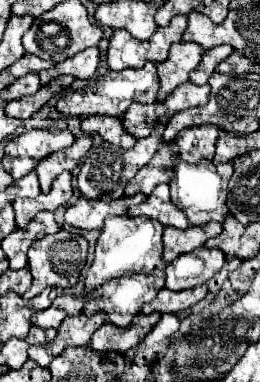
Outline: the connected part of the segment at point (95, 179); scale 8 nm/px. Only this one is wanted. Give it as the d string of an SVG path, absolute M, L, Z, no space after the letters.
M157 124L152 130L152 136L148 136L146 140L136 140L136 146L132 150L122 150L116 146L110 146L106 142L100 140L100 136L94 136L94 144L88 150L88 156L84 158L80 172L76 176L76 184L78 190L84 198L88 200L116 200L120 196L124 196L124 188L126 184L136 176L136 172L148 164L148 160L156 154L156 148L162 144L162 132L165 125Z

